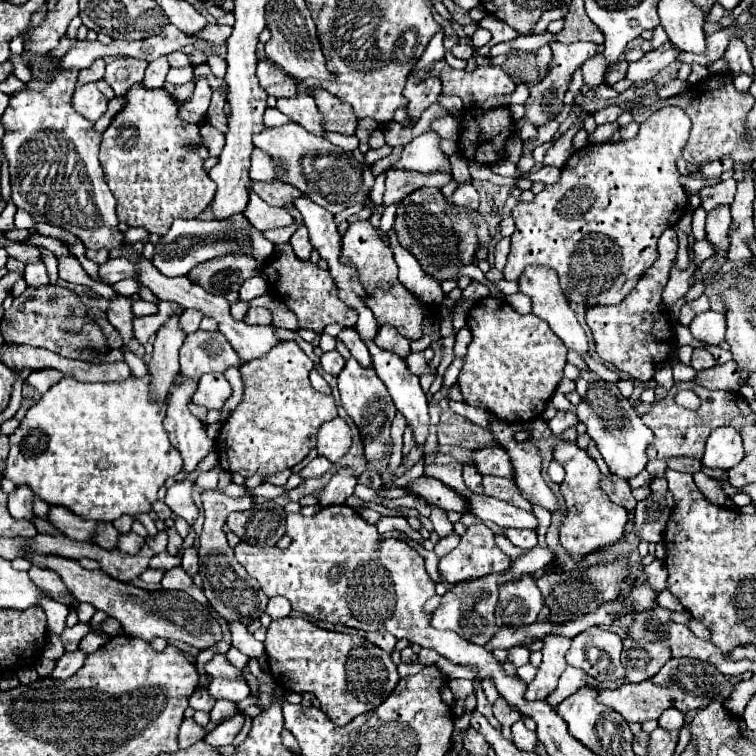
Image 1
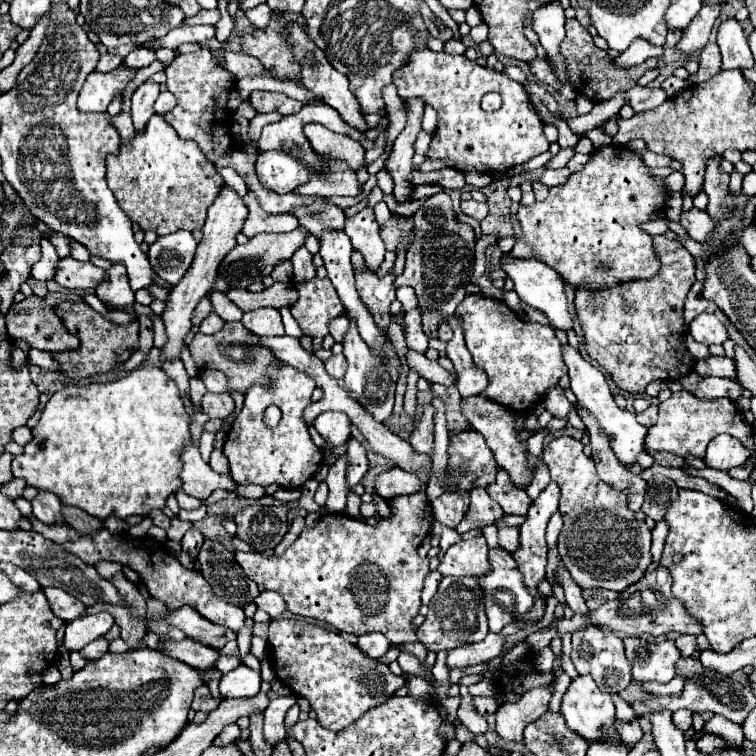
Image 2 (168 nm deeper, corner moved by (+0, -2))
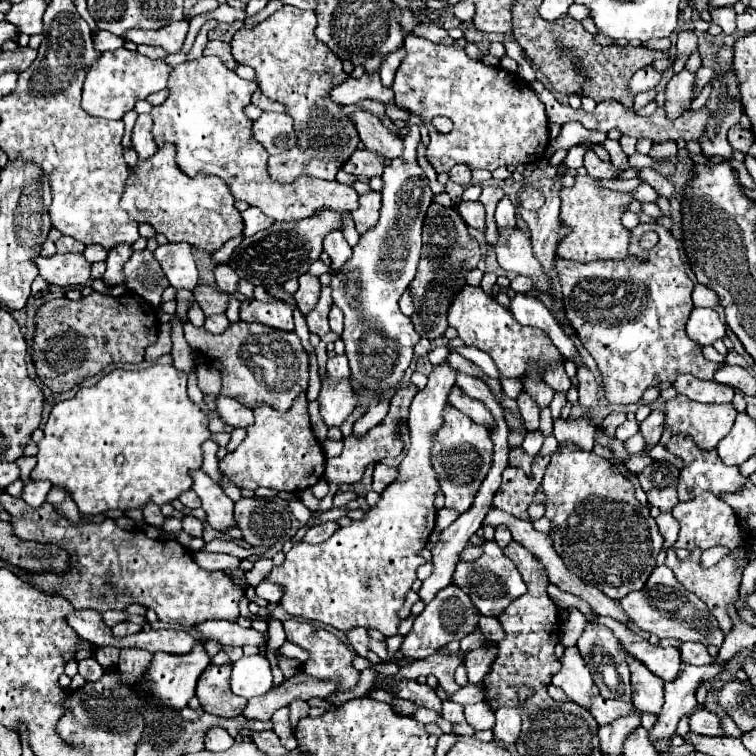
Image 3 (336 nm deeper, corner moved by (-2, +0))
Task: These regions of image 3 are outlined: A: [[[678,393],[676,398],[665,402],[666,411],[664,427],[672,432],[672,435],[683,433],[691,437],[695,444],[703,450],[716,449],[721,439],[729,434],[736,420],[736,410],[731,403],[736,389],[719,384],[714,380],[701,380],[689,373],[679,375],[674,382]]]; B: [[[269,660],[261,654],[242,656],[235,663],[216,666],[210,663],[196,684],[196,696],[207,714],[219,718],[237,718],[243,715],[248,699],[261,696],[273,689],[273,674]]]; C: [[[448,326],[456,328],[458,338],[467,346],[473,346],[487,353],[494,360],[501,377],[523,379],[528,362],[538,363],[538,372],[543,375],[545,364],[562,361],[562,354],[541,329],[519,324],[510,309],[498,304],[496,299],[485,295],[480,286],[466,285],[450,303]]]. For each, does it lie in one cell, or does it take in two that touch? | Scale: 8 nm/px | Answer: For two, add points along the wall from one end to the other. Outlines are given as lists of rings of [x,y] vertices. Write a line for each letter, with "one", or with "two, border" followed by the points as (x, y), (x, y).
A: two, border (678, 395), (681, 394), (702, 403), (730, 403)
B: two, border (232, 664), (229, 677), (230, 689), (237, 695), (247, 699)
C: one

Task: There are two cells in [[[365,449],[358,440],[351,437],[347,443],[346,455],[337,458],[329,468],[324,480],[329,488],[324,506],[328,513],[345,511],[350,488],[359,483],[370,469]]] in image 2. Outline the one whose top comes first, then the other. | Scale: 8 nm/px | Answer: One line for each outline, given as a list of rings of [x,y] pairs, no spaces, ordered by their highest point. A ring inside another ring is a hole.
[[[352,437],[348,440],[345,472],[348,489],[359,483],[370,469],[365,449],[366,448],[363,447],[358,440],[355,440]]]
[[[346,455],[337,458],[324,480],[329,488],[329,495],[324,506],[328,513],[342,512],[346,509],[347,494],[350,492],[345,478],[346,463]]]

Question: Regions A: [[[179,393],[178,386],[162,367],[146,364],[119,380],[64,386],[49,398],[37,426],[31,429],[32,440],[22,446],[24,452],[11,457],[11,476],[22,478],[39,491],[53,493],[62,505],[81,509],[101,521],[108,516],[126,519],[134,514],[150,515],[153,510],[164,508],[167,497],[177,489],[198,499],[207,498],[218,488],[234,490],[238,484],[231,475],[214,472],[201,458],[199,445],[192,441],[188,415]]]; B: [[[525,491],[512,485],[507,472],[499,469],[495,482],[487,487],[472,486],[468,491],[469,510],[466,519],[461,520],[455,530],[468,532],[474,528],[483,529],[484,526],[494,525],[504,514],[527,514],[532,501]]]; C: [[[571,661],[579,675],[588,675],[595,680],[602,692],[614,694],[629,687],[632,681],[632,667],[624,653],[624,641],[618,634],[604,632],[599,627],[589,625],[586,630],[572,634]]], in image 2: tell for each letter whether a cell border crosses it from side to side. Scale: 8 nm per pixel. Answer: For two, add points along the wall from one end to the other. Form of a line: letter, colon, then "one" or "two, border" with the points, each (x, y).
A: two, border (192, 441), (188, 442), (179, 454), (181, 462), (179, 474), (180, 488)
B: two, border (486, 487), (490, 497), (504, 513)
C: one

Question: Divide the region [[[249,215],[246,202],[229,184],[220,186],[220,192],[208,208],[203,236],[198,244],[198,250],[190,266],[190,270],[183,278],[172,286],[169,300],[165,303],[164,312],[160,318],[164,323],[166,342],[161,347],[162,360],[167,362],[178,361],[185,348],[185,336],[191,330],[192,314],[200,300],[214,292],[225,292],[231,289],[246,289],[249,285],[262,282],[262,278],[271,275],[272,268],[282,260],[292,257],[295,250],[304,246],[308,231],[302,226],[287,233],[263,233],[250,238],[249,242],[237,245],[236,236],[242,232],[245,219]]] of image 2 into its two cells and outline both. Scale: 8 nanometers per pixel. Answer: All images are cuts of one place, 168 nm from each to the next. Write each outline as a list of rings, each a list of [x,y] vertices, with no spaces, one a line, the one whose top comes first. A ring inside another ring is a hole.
[[[224,183],[223,186],[220,186],[219,194],[216,195],[215,200],[208,208],[206,220],[202,227],[203,239],[198,244],[198,250],[190,270],[187,270],[183,278],[175,286],[172,286],[169,300],[164,302],[165,309],[160,316],[166,333],[166,342],[160,349],[162,360],[174,362],[181,358],[181,352],[185,348],[183,340],[185,340],[187,332],[191,330],[193,311],[200,300],[211,291],[220,262],[237,245],[236,236],[242,232],[247,215],[249,215],[249,211],[243,198],[229,184]]]
[[[302,226],[287,233],[263,233],[250,238],[249,242],[236,245],[223,261],[218,266],[217,275],[211,291],[208,295],[214,292],[225,292],[231,289],[246,289],[249,285],[256,282],[262,282],[262,278],[271,275],[272,268],[282,260],[288,260],[292,257],[295,250],[304,246],[304,240],[308,231]]]

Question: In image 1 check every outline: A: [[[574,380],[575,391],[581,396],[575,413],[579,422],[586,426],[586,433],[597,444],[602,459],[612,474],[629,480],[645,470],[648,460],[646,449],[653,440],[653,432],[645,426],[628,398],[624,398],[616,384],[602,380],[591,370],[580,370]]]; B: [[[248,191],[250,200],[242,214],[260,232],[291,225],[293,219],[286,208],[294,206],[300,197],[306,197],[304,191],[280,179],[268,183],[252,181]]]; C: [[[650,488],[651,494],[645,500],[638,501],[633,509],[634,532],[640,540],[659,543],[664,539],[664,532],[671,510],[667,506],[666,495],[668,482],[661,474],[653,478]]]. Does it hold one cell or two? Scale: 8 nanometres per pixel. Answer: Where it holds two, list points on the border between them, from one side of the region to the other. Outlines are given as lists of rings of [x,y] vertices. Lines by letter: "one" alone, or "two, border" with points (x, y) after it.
A: one
B: two, border (250, 191), (254, 191), (271, 206), (285, 209)
C: one

